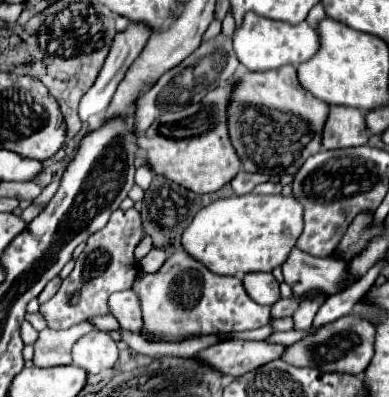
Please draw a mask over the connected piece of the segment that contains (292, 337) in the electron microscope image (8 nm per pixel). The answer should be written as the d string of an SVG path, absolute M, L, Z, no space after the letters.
M310 327L310 331L286 331L286 333L274 333L274 335L270 335L266 341L268 341L268 343L290 345L290 343L300 341L304 335L308 335L308 333L312 333L312 331L314 331L314 327Z

